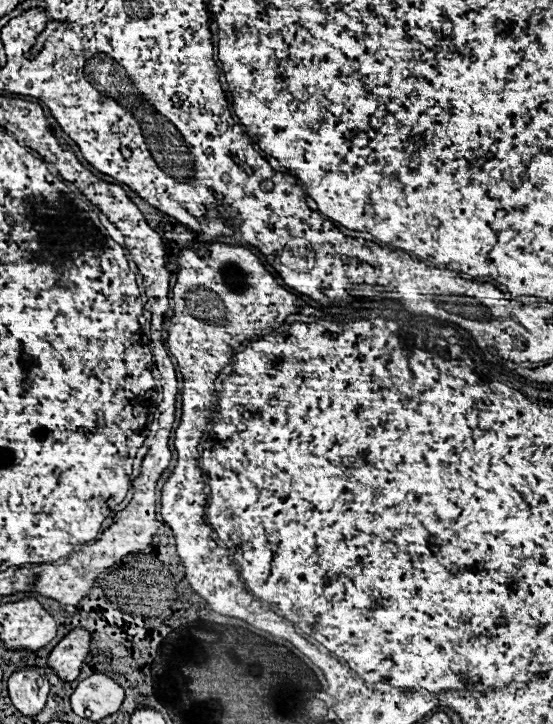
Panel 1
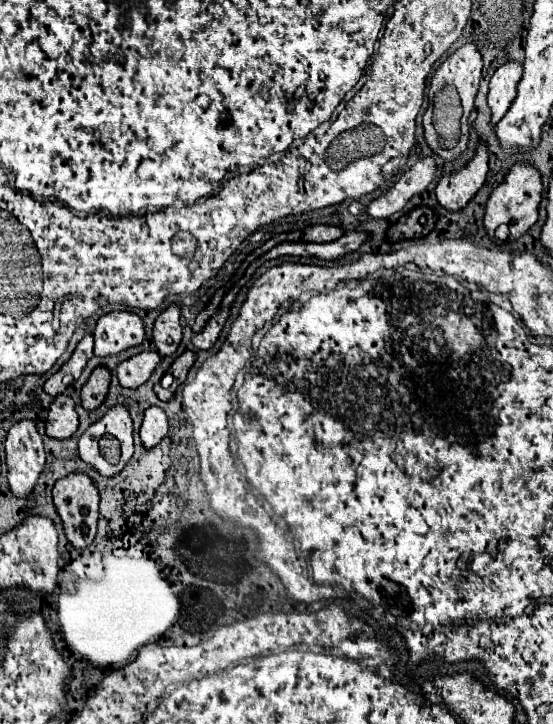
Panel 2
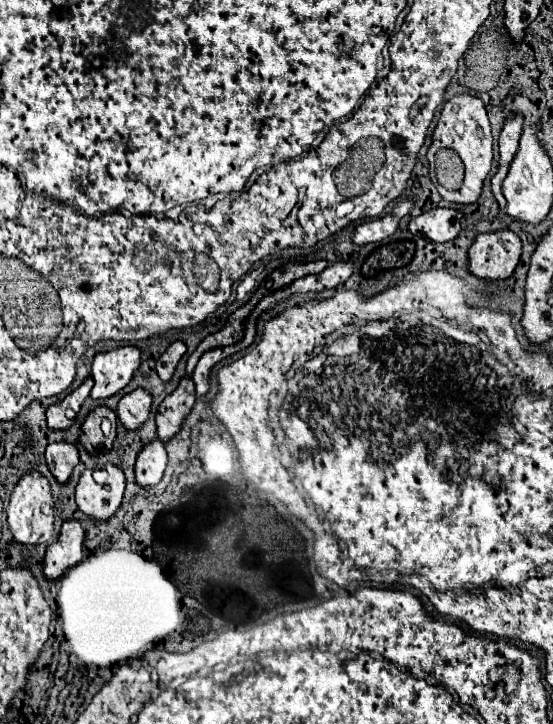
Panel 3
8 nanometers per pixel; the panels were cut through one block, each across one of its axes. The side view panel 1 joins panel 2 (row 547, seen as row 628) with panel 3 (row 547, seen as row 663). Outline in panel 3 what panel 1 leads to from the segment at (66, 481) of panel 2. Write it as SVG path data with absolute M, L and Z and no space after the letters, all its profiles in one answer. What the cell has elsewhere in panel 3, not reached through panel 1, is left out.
M64 520L60 536L48 546L44 556L44 574L48 580L60 578L68 568L82 560L82 544L86 540L86 530L78 520Z

